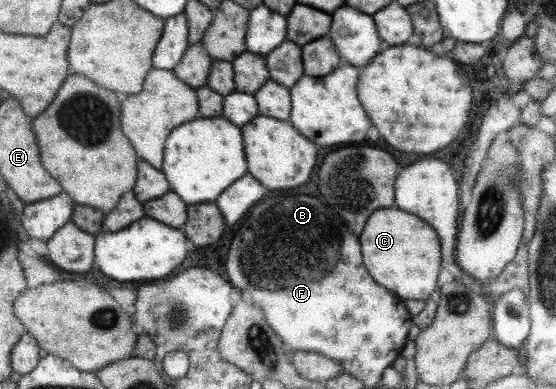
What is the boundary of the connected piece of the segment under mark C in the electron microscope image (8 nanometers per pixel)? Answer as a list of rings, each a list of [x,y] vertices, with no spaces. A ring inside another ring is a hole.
[[[380,208],[368,220],[360,244],[364,244],[364,264],[372,272],[372,280],[380,280],[384,288],[395,292],[400,298],[425,302],[434,292],[436,274],[440,270],[440,244],[426,222],[412,213],[396,208]]]

